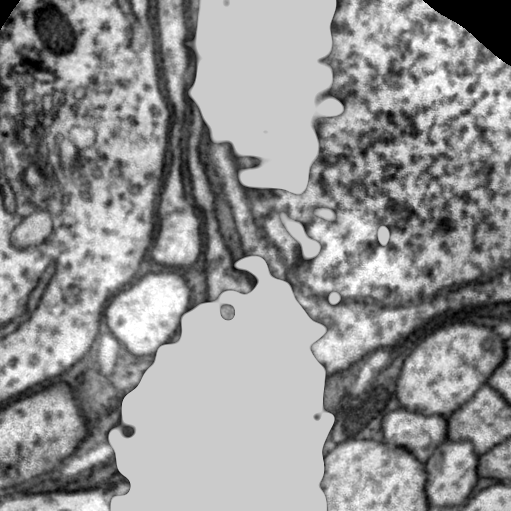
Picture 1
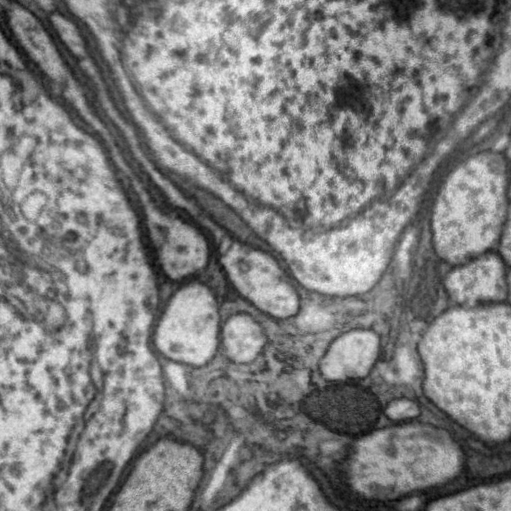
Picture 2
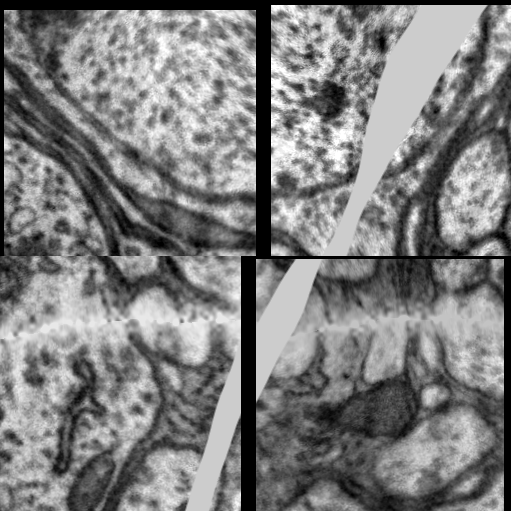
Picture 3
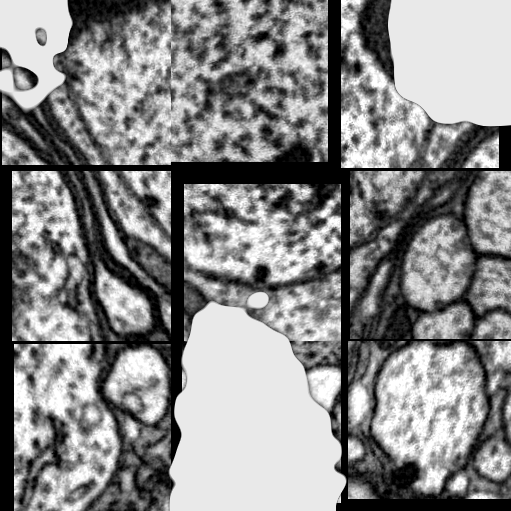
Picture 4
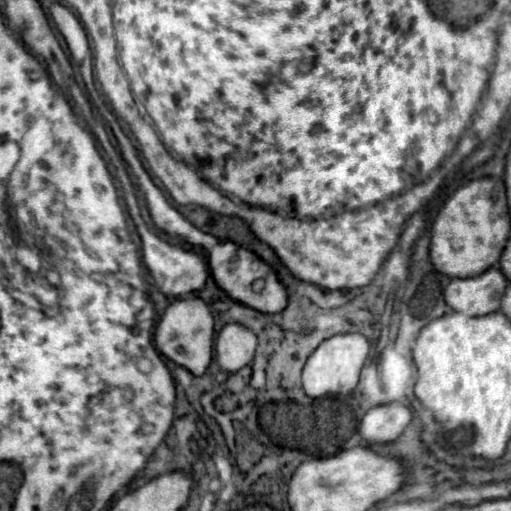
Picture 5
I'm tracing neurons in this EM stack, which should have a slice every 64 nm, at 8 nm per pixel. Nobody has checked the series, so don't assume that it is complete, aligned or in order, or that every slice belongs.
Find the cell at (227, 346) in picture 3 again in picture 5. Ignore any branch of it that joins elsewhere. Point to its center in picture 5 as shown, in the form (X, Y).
(234, 347)

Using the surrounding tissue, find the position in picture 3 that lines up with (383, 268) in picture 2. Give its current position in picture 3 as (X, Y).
(398, 247)

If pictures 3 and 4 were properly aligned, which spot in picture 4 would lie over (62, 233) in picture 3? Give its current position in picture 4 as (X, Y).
(47, 247)

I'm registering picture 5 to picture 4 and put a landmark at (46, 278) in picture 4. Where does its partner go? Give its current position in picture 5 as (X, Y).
(89, 249)

